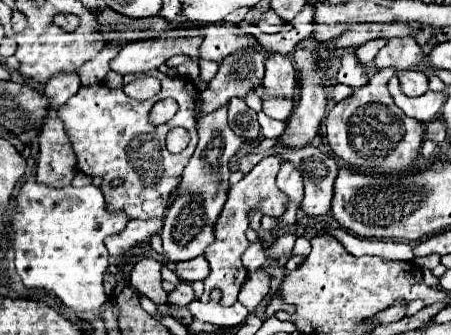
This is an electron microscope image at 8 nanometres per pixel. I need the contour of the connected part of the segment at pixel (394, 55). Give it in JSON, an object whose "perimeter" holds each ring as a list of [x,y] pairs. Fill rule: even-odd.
{"perimeter":[[[390,38],[388,44],[376,54],[374,58],[374,66],[376,70],[384,70],[384,68],[394,68],[394,70],[414,70],[414,68],[430,68],[430,58],[422,52],[422,48],[416,44],[414,38]]]}

